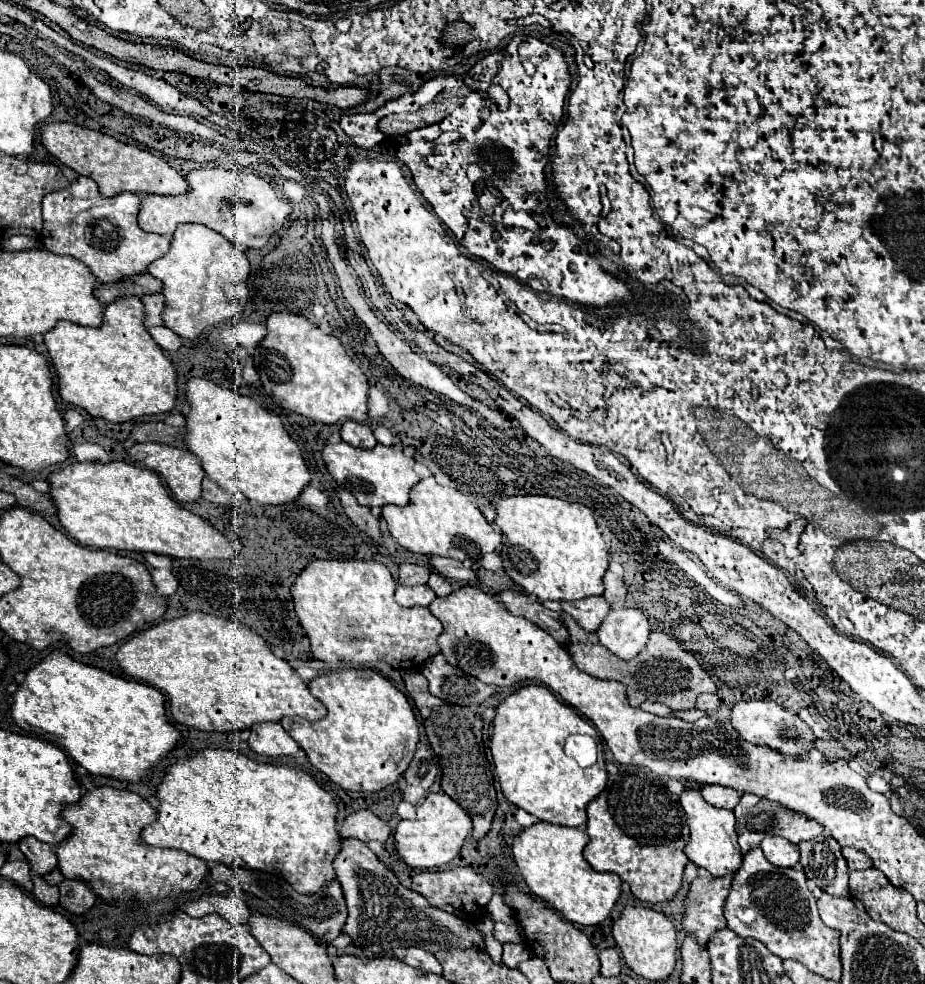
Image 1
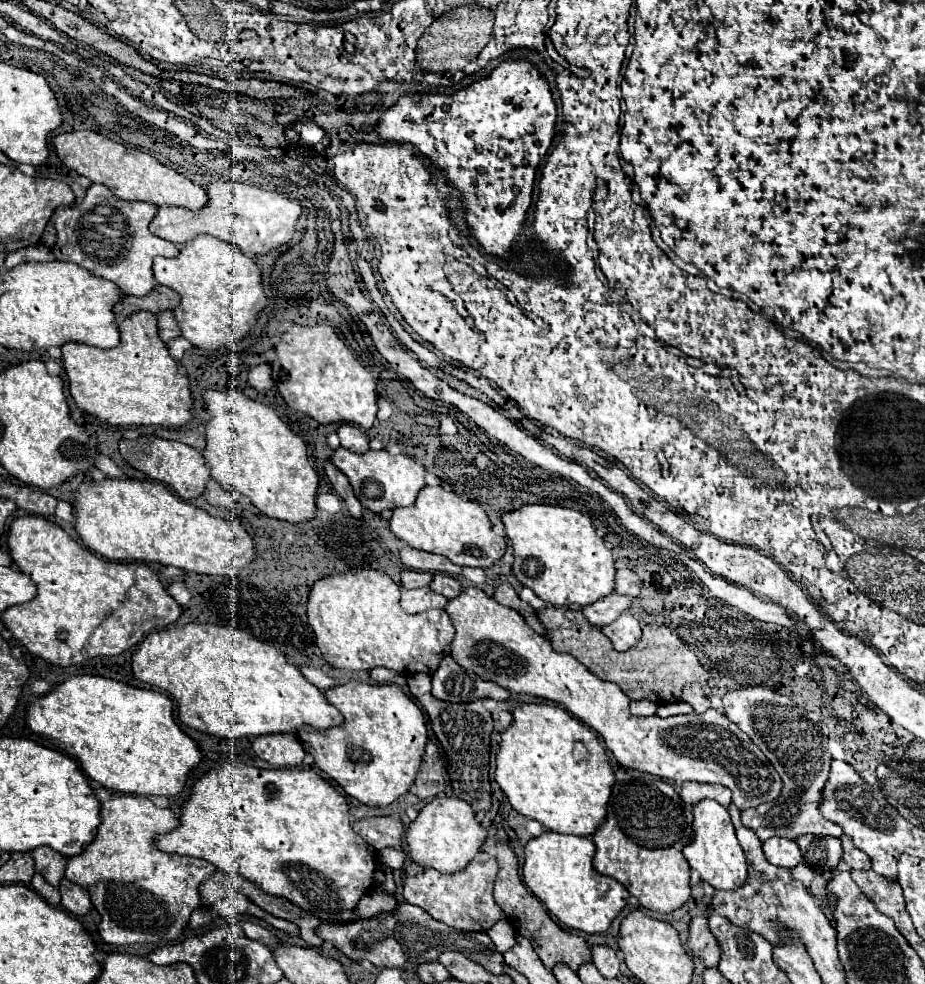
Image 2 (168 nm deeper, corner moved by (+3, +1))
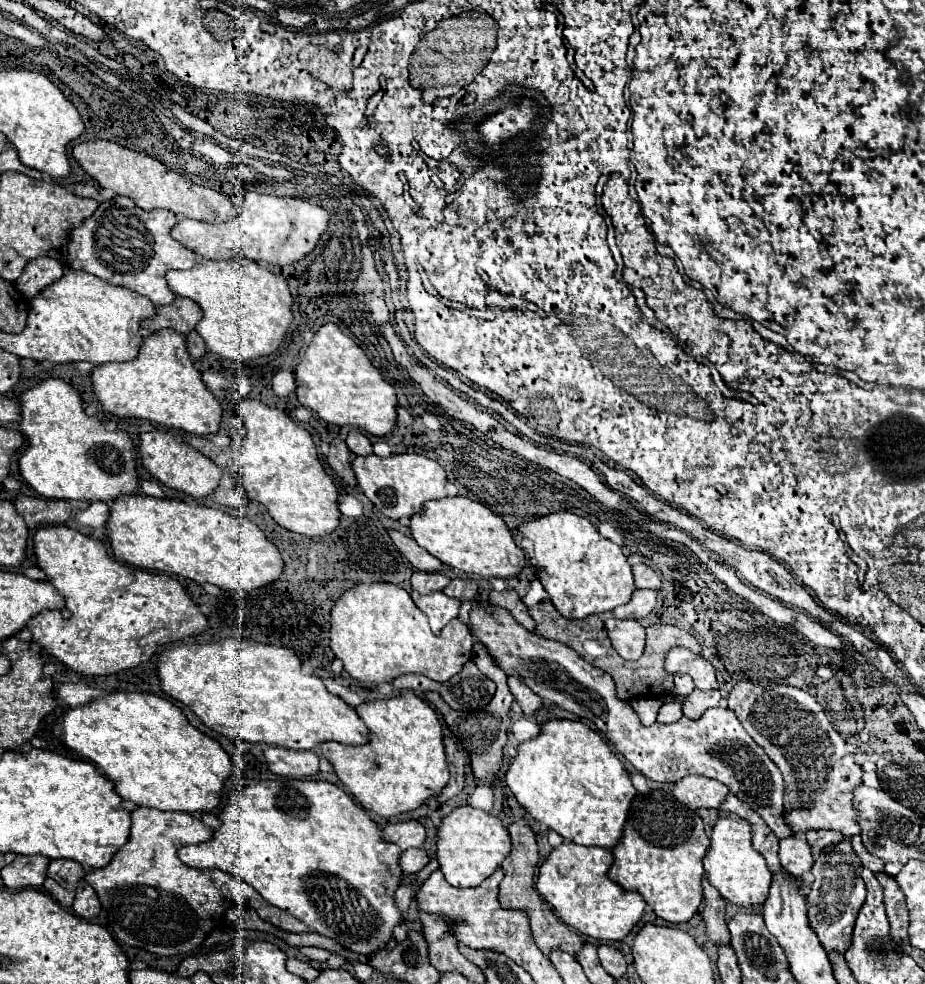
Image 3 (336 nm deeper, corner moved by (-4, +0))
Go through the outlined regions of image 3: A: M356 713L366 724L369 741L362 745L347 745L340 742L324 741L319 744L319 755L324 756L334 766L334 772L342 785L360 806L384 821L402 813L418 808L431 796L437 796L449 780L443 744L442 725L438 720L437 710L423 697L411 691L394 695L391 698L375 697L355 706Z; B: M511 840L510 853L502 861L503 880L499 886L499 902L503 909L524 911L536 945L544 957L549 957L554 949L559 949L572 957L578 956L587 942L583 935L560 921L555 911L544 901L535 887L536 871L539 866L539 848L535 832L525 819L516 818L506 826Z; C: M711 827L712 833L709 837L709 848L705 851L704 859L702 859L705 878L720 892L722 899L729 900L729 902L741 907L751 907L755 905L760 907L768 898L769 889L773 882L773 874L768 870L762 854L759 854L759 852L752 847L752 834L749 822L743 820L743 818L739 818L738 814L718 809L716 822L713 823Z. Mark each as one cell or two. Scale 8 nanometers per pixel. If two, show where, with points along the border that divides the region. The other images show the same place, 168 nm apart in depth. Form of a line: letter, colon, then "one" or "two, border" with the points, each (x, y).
A: one
B: one
C: one

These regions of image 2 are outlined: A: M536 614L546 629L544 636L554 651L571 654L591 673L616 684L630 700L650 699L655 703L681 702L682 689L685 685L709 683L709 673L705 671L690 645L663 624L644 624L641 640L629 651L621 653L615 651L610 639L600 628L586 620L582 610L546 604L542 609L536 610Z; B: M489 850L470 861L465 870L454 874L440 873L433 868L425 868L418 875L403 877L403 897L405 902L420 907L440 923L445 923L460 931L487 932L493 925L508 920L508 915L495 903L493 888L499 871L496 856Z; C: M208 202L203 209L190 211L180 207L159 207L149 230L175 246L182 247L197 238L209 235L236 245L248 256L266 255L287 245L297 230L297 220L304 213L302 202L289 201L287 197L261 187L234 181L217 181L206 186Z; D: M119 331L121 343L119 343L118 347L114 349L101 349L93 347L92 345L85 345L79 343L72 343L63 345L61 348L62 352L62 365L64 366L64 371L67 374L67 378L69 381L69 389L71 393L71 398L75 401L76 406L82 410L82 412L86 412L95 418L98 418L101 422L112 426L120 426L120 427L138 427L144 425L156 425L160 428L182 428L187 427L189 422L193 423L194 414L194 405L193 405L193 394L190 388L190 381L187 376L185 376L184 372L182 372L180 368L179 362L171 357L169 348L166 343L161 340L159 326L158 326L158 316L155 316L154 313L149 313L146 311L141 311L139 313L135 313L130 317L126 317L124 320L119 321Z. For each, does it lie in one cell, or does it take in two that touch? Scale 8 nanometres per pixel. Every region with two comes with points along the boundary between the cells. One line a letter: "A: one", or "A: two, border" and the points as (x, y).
A: one
B: one
C: one
D: one

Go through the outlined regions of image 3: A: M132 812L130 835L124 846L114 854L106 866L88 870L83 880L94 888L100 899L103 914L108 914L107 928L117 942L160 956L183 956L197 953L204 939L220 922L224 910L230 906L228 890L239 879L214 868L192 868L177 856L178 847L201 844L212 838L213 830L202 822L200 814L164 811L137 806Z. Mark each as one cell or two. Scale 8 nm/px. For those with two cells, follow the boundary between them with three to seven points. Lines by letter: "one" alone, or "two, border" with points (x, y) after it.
A: one

